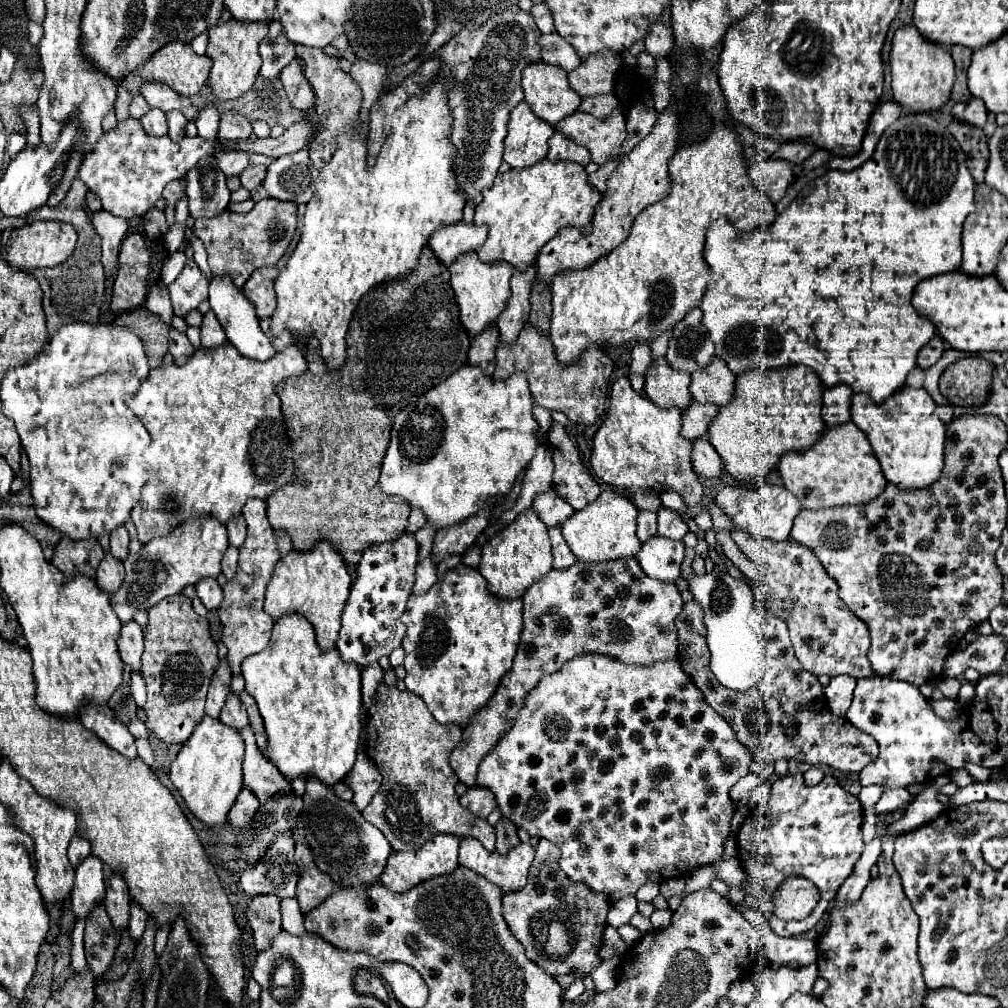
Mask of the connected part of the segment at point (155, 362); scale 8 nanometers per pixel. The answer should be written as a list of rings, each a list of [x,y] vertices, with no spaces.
[[[138,308],[134,312],[118,314],[114,324],[126,326],[140,336],[150,368],[162,366],[162,358],[168,352],[168,326],[160,318],[150,314],[146,308]]]

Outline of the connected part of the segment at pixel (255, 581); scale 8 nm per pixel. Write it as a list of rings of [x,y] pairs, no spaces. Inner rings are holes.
[[[254,498],[254,502],[246,502],[242,508],[242,516],[246,520],[248,536],[244,546],[240,548],[240,562],[236,576],[226,582],[224,586],[224,602],[218,610],[220,622],[222,622],[222,642],[228,648],[228,666],[232,674],[240,674],[240,664],[246,656],[262,652],[270,642],[270,632],[274,626],[274,620],[262,610],[264,604],[264,592],[268,582],[272,580],[274,566],[280,558],[274,530],[268,524],[266,518],[266,502]]]

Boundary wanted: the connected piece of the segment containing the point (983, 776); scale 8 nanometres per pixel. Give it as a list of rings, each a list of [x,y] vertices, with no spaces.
[[[966,764],[966,770],[968,770],[968,774],[972,776],[972,780],[974,780],[974,782],[984,782],[984,780],[988,780],[988,778],[990,778],[990,770],[986,770],[986,768],[982,768],[982,766]]]

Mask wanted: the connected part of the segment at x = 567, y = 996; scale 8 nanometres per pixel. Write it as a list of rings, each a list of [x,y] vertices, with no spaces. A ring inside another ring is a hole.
[[[577,976],[574,983],[571,984],[570,988],[563,995],[563,1000],[574,1001],[581,994],[585,992],[585,986],[583,984],[583,979]]]

